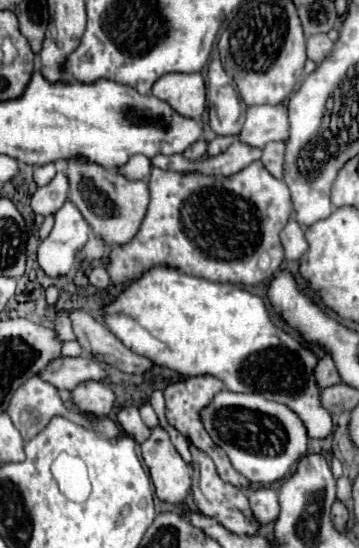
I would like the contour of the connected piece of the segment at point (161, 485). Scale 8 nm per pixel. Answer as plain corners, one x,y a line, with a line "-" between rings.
162,427
152,429
150,439
142,443
142,457
150,469
158,499
170,505
184,503
190,493
190,469

